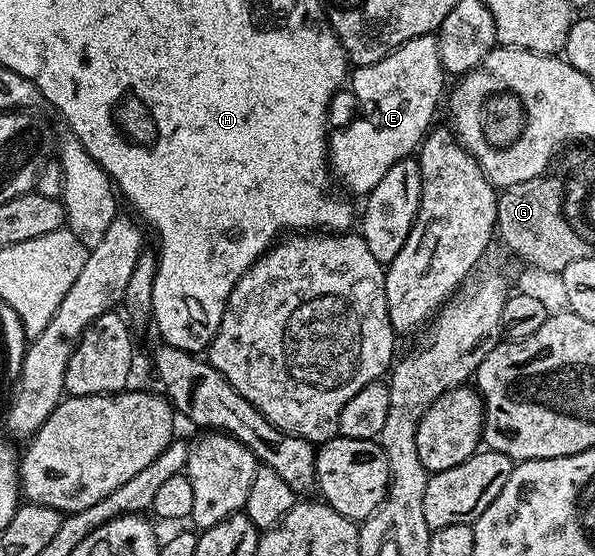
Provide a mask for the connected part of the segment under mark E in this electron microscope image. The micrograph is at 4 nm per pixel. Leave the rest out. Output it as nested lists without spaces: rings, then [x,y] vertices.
[[[434,33],[422,34],[413,40],[409,40],[403,46],[398,46],[392,54],[386,54],[381,60],[377,60],[368,66],[355,66],[349,74],[350,81],[359,82],[359,115],[348,124],[344,130],[332,129],[329,134],[329,169],[333,175],[334,181],[339,182],[347,190],[352,190],[355,194],[366,196],[370,194],[373,188],[377,188],[377,184],[385,177],[385,172],[389,172],[389,168],[393,168],[393,164],[402,158],[410,158],[418,151],[422,141],[427,137],[432,129],[431,121],[435,118],[435,109],[439,106],[439,97],[443,94],[443,78],[445,79],[445,71],[441,60],[439,59],[439,40]]]

